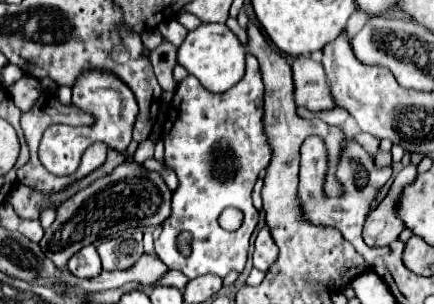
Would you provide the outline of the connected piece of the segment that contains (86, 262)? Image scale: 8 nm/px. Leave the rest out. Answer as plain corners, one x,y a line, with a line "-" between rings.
87,245
85,249
81,249
79,253
75,253
71,259
69,259
69,271
75,275
75,277
81,277
81,279
91,279
91,277
97,277
103,267
101,267
101,259
97,255
97,249
93,245

